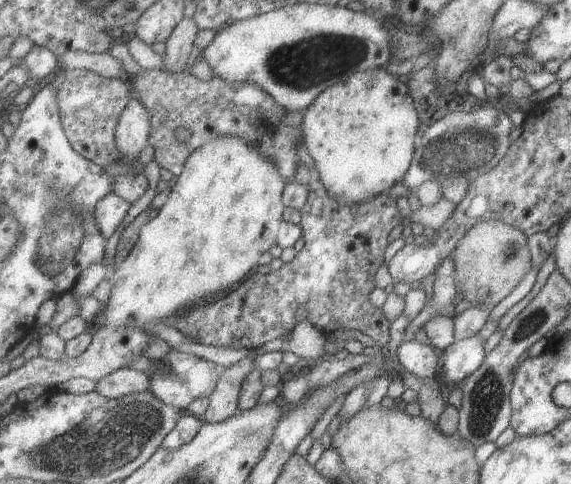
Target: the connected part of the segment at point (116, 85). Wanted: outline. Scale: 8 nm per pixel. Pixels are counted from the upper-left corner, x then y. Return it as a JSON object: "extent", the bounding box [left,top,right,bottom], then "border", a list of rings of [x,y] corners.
{"extent":[47,69,134,167],"border":[[[72,69],[55,77],[50,76],[47,81],[60,89],[60,110],[63,117],[65,131],[77,153],[89,161],[107,167],[111,163],[119,163],[119,146],[116,144],[116,129],[120,117],[133,99],[134,93],[131,83],[115,77],[106,77],[93,70]]]}

